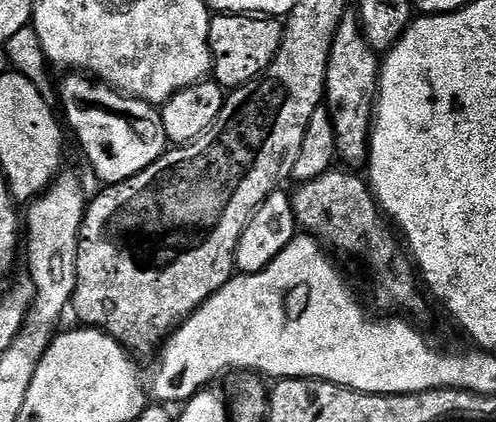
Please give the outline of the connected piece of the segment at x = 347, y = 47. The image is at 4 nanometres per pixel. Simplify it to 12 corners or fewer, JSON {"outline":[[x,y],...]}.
{"outline":[[351,16],[327,56],[338,157],[367,161],[380,65]]}

